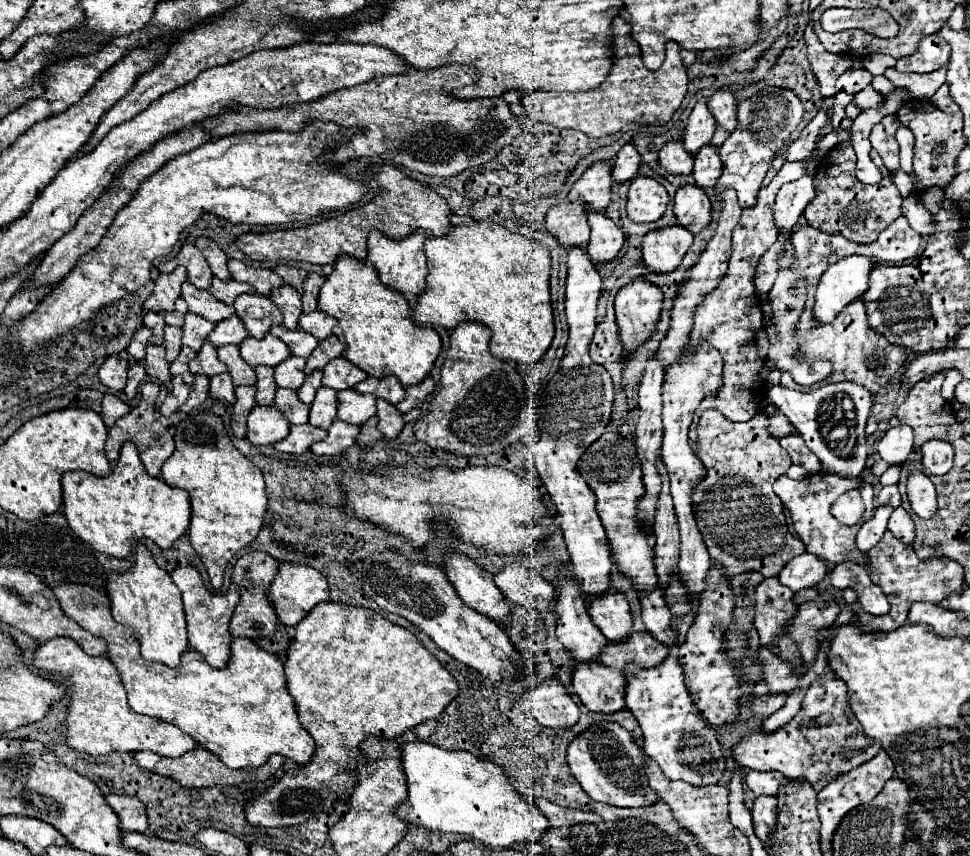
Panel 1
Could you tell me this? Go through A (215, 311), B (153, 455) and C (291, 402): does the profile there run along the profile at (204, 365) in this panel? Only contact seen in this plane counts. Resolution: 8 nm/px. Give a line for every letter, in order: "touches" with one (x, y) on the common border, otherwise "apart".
A: apart
B: apart
C: apart

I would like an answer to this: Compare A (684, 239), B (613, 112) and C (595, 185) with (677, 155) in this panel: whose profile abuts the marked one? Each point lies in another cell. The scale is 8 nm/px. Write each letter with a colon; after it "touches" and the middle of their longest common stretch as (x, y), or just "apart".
A: apart
B: apart
C: apart

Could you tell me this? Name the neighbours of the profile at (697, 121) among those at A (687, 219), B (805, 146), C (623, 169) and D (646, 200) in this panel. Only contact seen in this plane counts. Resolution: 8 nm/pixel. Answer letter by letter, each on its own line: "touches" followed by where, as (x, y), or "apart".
A: apart
B: apart
C: apart
D: apart

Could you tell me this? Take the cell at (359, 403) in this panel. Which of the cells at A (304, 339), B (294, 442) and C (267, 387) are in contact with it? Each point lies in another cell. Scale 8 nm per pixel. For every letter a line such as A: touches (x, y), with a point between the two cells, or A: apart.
A: apart
B: apart
C: apart

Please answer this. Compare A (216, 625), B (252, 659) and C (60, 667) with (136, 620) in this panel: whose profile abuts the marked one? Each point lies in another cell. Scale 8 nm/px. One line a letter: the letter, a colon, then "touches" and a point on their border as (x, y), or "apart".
A: touches (183, 608)
B: touches (138, 641)
C: apart

